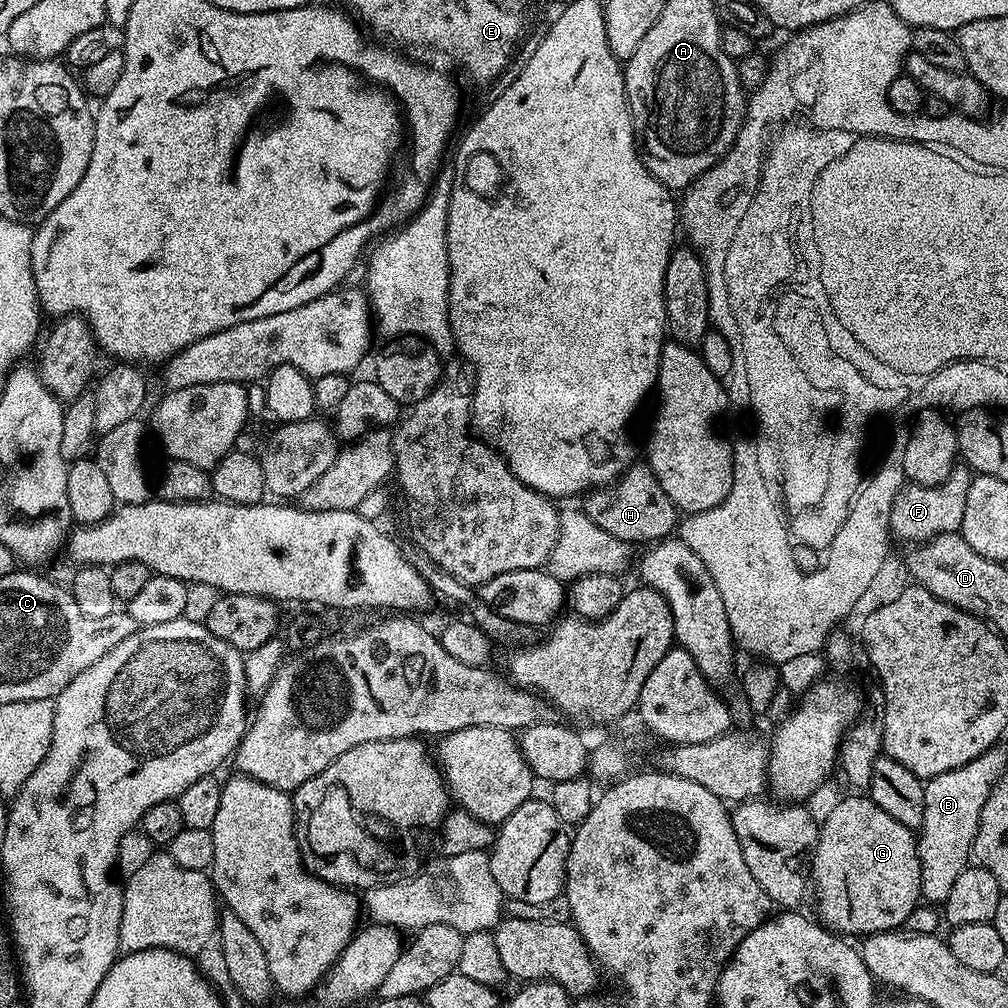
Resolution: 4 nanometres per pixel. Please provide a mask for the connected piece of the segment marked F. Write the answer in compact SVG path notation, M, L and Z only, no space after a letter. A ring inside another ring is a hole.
M958 466L946 478L944 484L937 488L927 488L917 484L905 483L894 498L894 506L890 506L890 526L888 531L893 541L901 540L907 546L927 544L935 536L947 532L959 532L962 526L962 513L966 511L966 493L970 490L973 471L967 466Z

